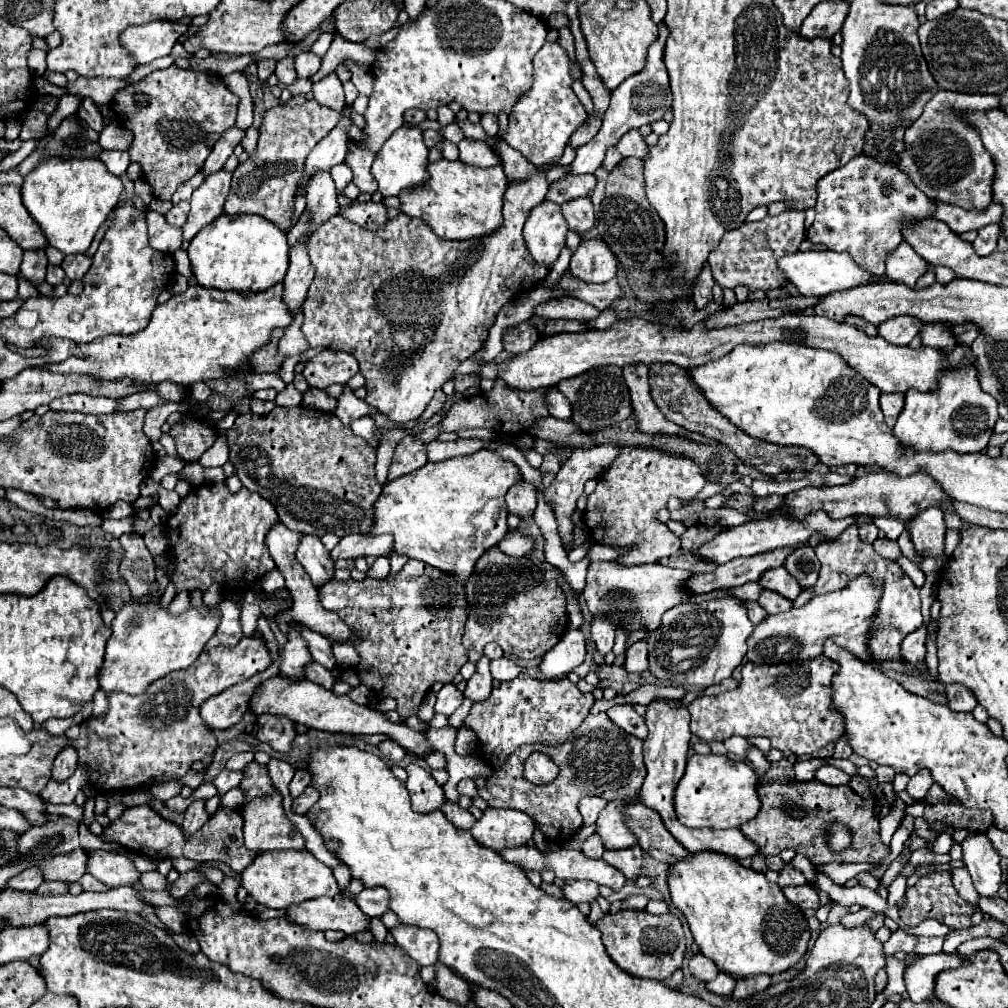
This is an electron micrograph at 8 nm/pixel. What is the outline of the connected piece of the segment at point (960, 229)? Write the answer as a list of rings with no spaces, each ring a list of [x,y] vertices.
[[[936,201],[936,211],[932,217],[944,221],[954,233],[964,233],[964,231],[978,231],[988,223],[1000,223],[1002,207],[998,203],[992,203],[986,211],[966,211],[962,207]]]

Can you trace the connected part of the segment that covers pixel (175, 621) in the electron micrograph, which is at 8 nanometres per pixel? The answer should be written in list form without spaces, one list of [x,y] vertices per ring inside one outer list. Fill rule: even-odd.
[[[158,581],[152,583],[144,597],[124,603],[112,621],[112,637],[106,645],[106,659],[100,671],[100,689],[106,693],[122,691],[140,695],[154,679],[160,679],[174,669],[190,667],[220,625],[218,607],[210,607],[208,613],[190,607],[182,615],[170,615],[160,607],[160,597],[152,601],[154,591],[158,591]]]

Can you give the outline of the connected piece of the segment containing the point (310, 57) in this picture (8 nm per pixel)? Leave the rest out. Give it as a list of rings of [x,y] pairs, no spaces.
[[[312,51],[308,53],[300,53],[296,59],[294,59],[294,67],[296,67],[296,75],[298,79],[310,79],[322,65],[322,57],[314,55]]]

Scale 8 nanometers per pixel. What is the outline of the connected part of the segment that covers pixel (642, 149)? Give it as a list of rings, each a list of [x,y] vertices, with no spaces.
[[[632,129],[628,131],[616,145],[616,149],[622,153],[622,157],[638,157],[638,159],[646,159],[648,155],[648,145],[644,143],[642,135]]]

